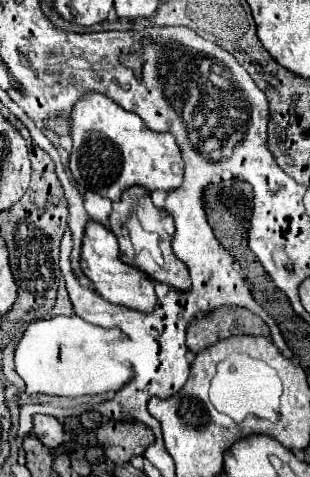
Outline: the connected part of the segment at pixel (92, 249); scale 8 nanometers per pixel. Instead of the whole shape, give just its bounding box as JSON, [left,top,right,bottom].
[80,220,156,312]

